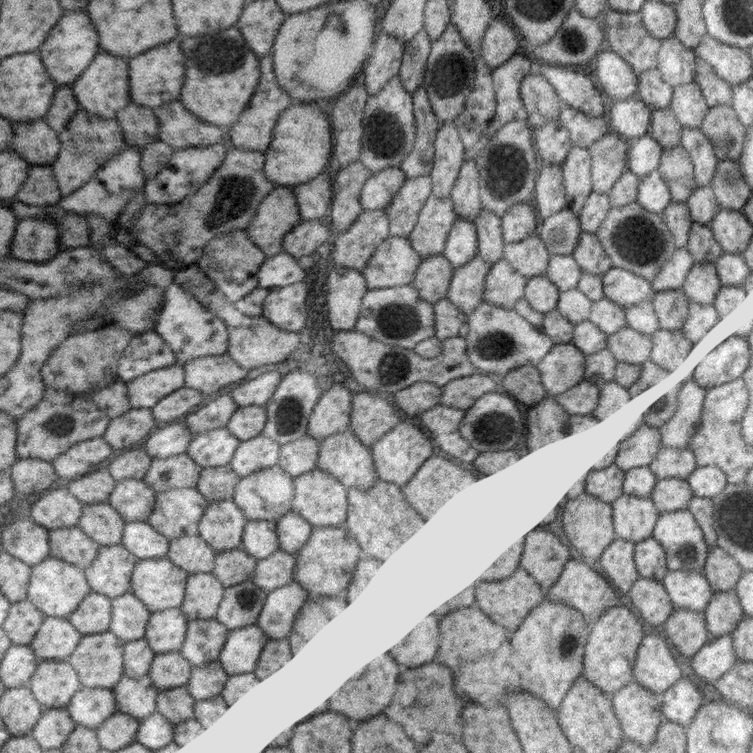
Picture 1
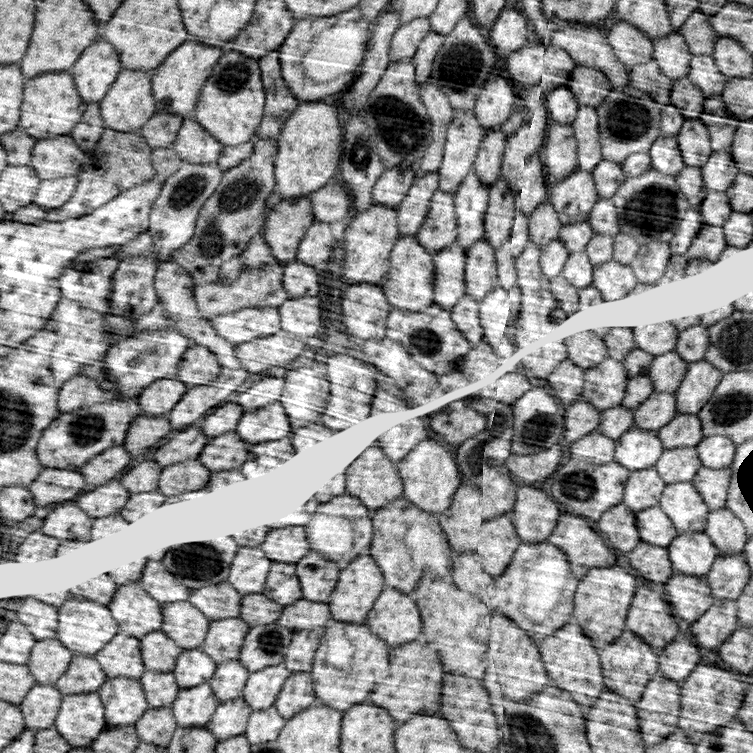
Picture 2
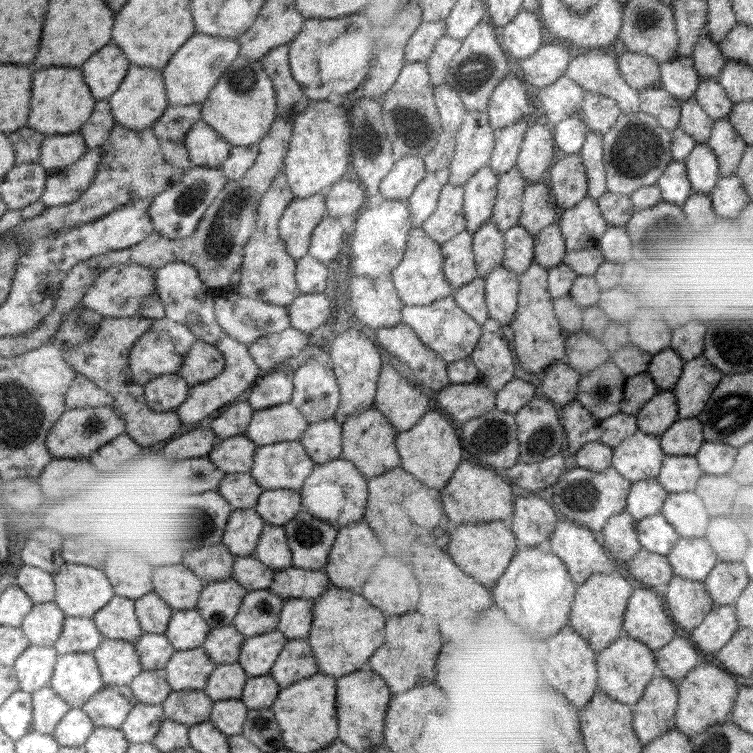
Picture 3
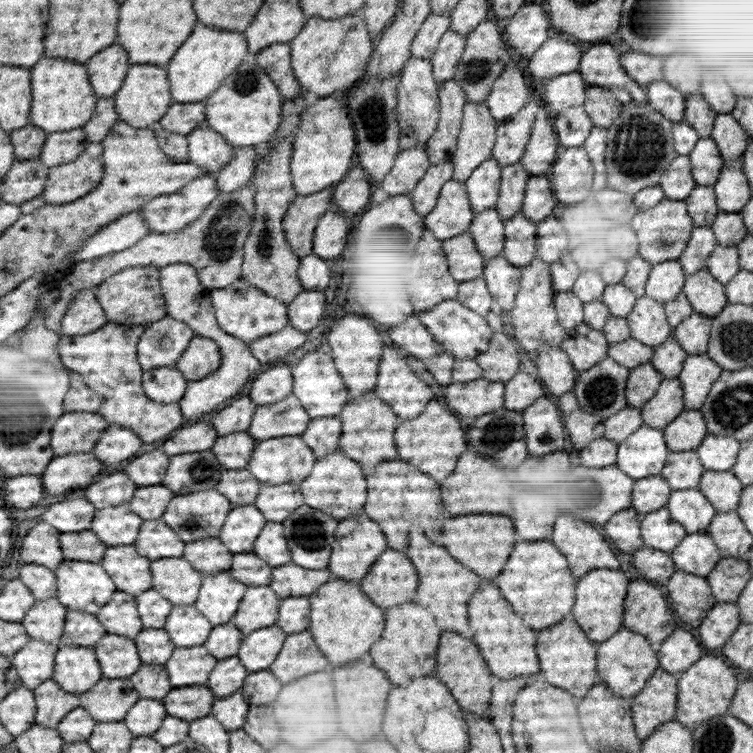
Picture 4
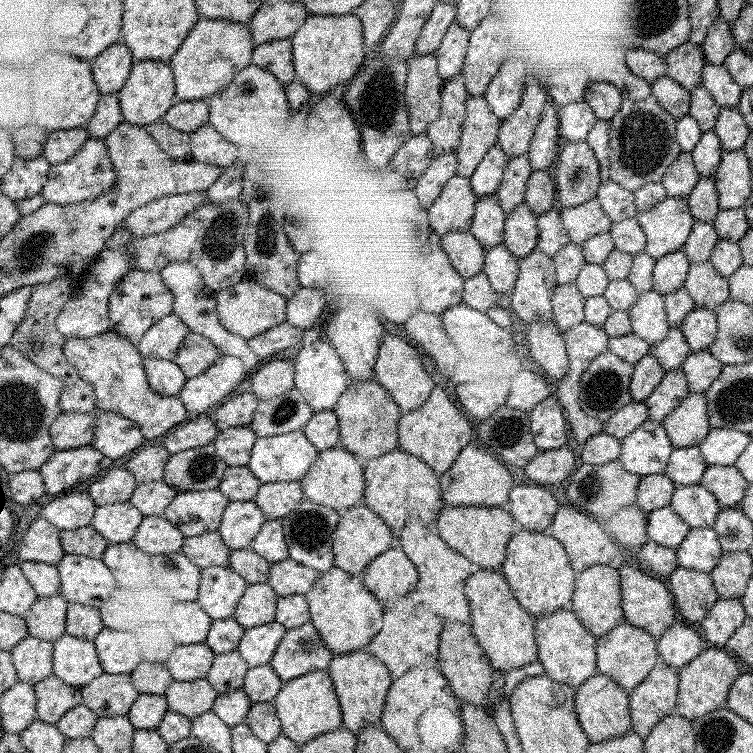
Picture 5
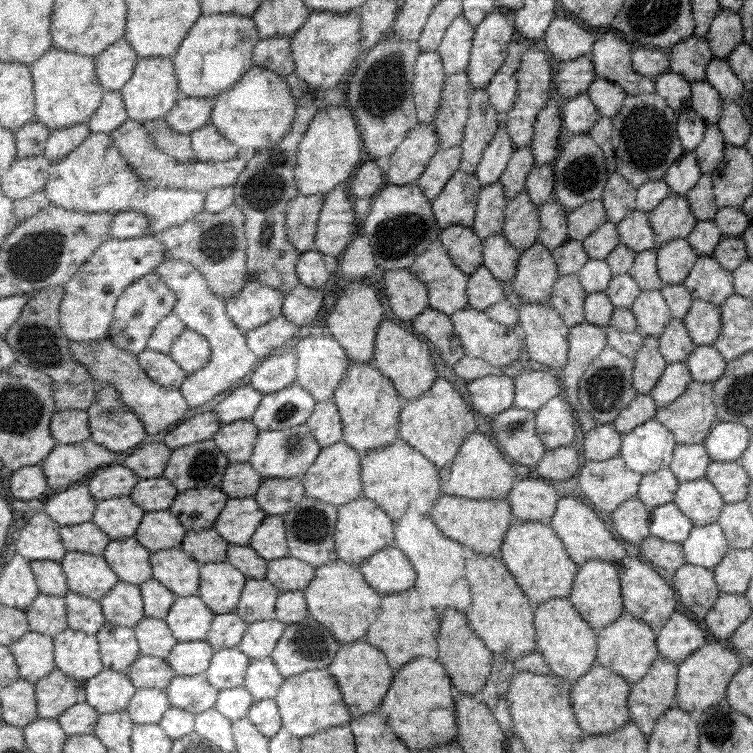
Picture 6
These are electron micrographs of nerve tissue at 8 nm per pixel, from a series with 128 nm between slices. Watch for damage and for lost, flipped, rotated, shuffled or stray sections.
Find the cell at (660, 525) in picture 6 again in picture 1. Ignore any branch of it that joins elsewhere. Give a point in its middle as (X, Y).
(648, 558)

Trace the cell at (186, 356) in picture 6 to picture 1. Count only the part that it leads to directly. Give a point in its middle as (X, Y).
(211, 374)

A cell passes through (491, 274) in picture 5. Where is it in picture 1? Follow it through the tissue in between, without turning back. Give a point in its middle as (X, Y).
(502, 342)

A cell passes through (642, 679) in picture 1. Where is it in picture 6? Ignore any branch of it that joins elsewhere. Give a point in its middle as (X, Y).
(645, 595)

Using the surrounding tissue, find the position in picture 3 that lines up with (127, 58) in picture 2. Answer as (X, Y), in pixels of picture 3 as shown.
(134, 57)

